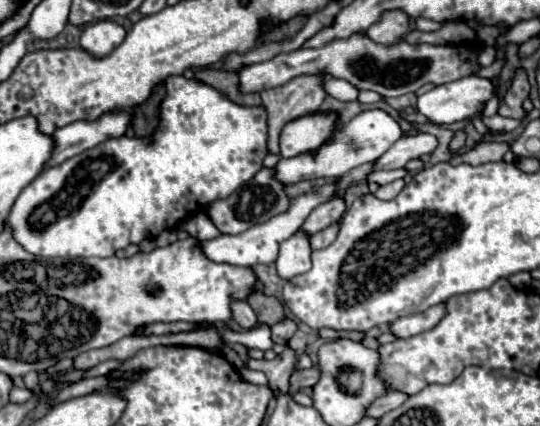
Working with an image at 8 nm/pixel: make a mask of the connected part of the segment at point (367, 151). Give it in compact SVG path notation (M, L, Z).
M369 109L359 113L355 119L351 119L349 123L345 123L315 155L299 155L293 159L279 159L279 163L275 165L277 169L277 179L283 181L285 185L293 185L301 179L317 179L317 177L341 177L345 175L349 169L361 165L361 163L369 163L369 161L377 161L399 137L403 135L399 123L385 113L383 109Z

